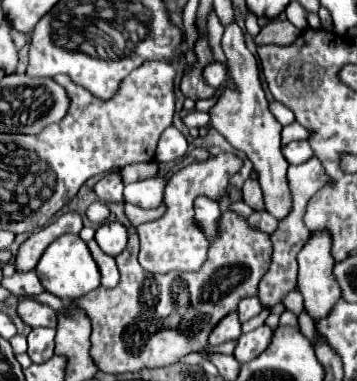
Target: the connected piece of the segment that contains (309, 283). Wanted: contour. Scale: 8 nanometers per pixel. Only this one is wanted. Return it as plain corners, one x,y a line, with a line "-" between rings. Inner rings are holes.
314,230
310,232
310,238
302,246
298,254
298,290
304,296
304,308
310,312
314,320
324,318
330,312
330,306
340,298
340,286
334,278
334,258
330,254
332,248
332,236
328,230

